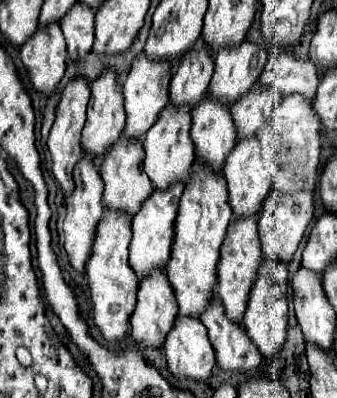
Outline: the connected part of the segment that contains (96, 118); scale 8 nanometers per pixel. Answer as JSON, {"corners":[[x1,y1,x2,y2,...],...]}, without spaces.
{"corners":[[105,69,93,83,91,83,91,99,87,105,87,123,83,129,83,139,81,145,89,153,93,151,95,159,101,161,103,153,111,143,115,143,125,129,125,109,123,109,123,95,121,95,121,85,117,81,117,73,113,69]]}

